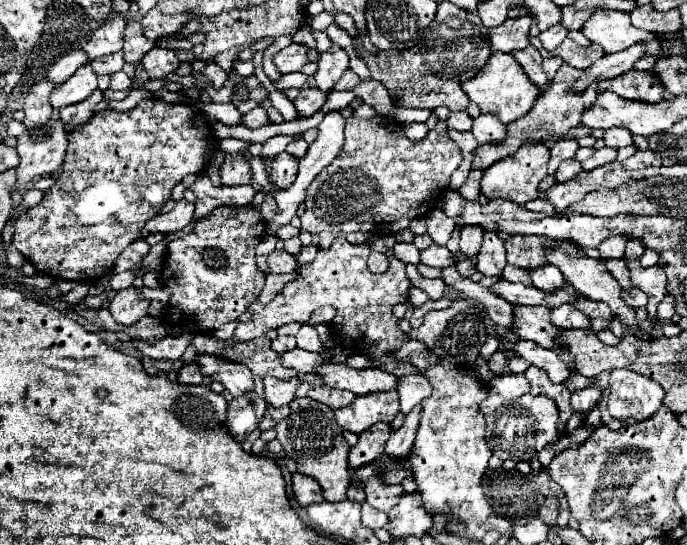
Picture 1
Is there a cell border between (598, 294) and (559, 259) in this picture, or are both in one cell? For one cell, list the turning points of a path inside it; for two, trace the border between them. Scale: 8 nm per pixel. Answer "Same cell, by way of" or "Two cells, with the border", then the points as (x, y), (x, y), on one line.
Same cell, by way of (576, 278)

